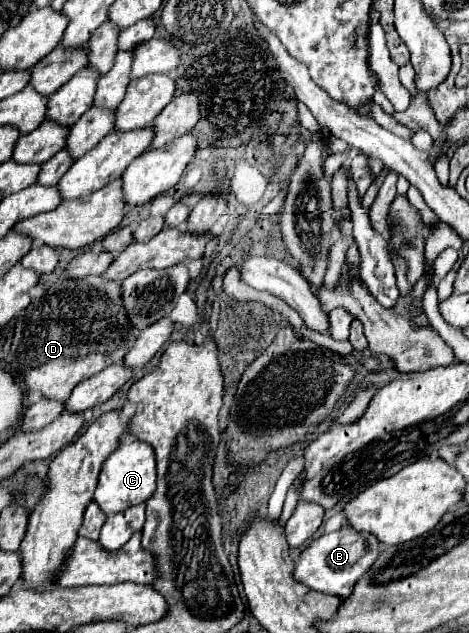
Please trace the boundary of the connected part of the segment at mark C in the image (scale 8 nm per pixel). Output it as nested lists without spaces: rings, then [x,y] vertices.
[[[131,441],[115,449],[103,463],[99,483],[93,495],[93,501],[99,505],[99,509],[105,515],[121,513],[127,507],[145,503],[155,489],[155,453],[151,445],[145,445],[143,441]]]

